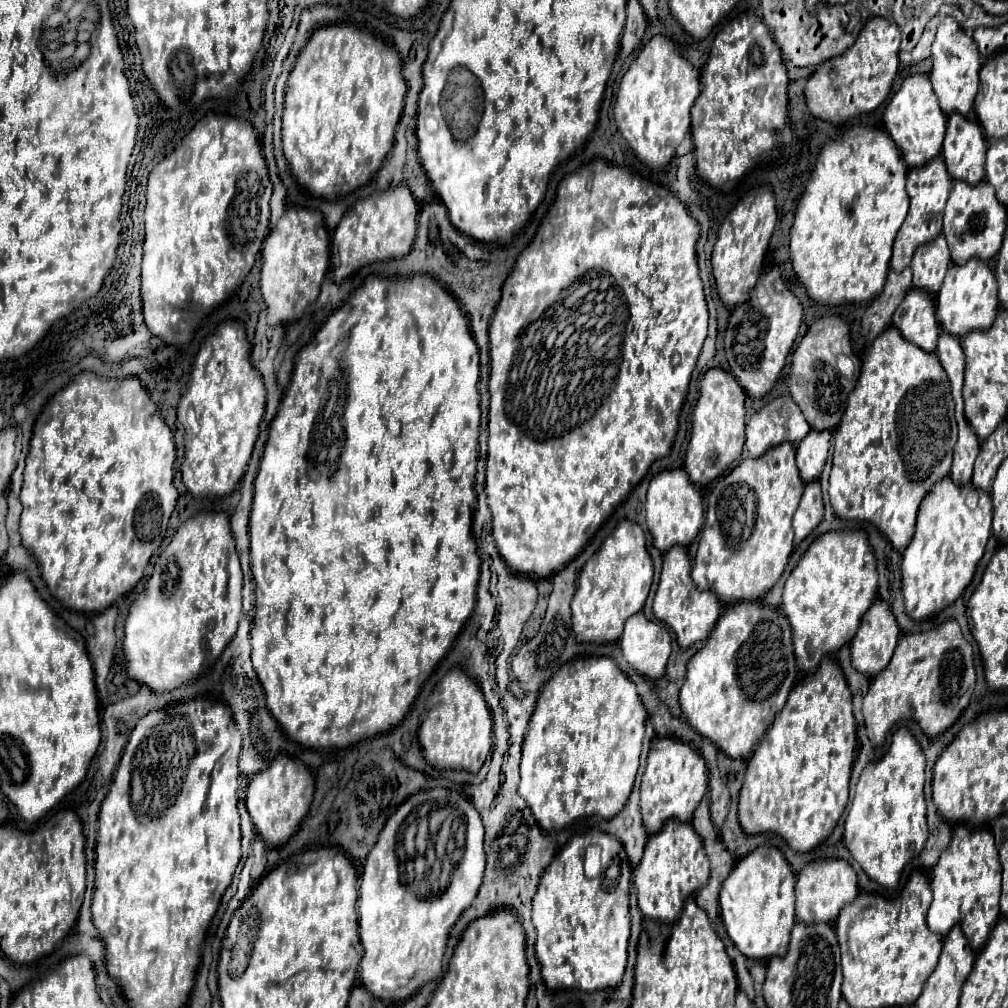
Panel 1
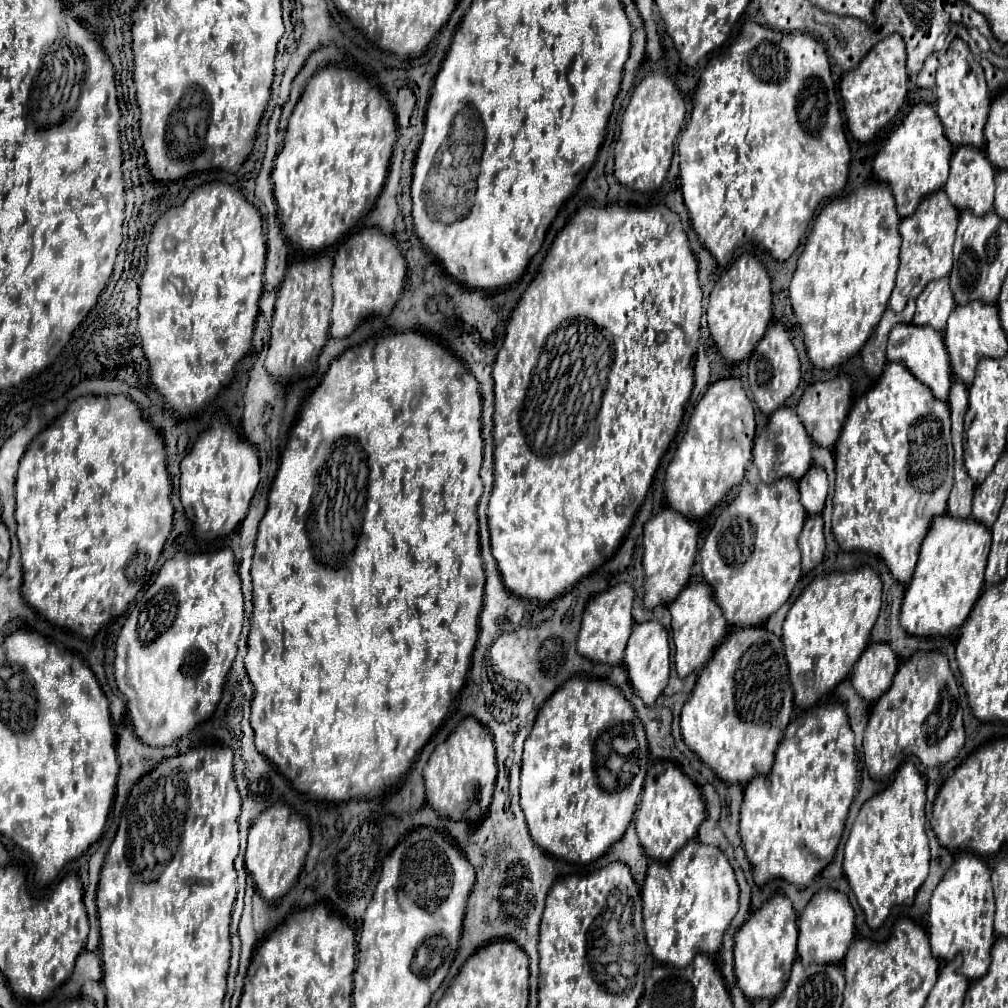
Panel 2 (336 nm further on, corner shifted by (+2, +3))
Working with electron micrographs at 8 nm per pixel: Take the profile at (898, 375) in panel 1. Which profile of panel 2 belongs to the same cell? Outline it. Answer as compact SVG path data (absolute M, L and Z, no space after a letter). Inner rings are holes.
M891 362L887 364L881 380L877 382L877 386L873 390L869 390L867 394L863 394L855 406L851 408L849 416L847 416L847 422L841 430L841 436L835 444L835 470L837 470L837 478L835 478L835 492L833 492L833 536L839 544L841 550L845 552L869 552L869 554L875 554L879 558L883 558L883 562L887 564L891 576L907 586L909 580L913 578L913 572L915 572L915 564L917 564L917 558L919 558L919 548L921 548L921 542L923 538L927 536L927 530L933 522L933 518L937 516L943 516L945 514L945 508L947 508L947 498L949 498L949 492L953 488L953 444L951 444L951 420L949 420L949 408L945 402L933 398L931 390L921 384L903 364L899 362Z

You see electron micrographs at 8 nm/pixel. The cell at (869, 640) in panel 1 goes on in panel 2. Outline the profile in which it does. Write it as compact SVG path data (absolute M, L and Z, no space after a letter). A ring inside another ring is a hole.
M889 644L867 646L851 674L851 682L859 698L869 704L877 702L877 696L881 696L881 692L887 692L889 684L893 684L897 668L899 660Z

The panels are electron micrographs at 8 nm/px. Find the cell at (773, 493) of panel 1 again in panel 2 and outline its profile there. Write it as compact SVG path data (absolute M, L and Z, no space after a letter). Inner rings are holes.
M789 478L775 484L745 480L735 490L735 498L721 506L699 554L703 580L709 584L729 626L763 626L789 600L801 578L797 538L803 530L805 516L797 482Z

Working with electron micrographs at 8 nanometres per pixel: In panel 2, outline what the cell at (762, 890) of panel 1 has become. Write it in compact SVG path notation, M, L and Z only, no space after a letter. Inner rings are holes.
M775 894L759 910L751 912L749 920L735 934L735 976L737 976L737 984L741 984L741 990L745 992L745 998L749 1002L763 998L767 1000L777 998L789 980L789 972L795 958L797 958L797 916L787 896Z

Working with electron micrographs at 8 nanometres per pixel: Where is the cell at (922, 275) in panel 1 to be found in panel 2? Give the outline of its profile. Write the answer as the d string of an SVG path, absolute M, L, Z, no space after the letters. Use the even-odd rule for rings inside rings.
M949 278L931 282L917 298L917 312L913 318L915 326L931 326L937 332L945 330L945 320L955 308L953 292L949 290Z

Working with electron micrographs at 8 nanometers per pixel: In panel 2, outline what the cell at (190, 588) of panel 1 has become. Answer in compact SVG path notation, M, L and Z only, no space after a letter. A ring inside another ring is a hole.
M221 548L221 550L213 550L213 552L205 552L205 554L179 552L177 556L173 556L171 560L167 560L163 564L163 568L159 570L159 576L153 582L153 586L147 590L147 594L143 594L135 602L133 608L135 610L127 618L123 630L119 632L117 644L115 644L115 680L117 680L119 692L127 700L127 712L129 712L129 718L133 722L133 730L135 730L137 738L141 742L149 744L149 746L171 746L179 738L189 736L201 722L211 718L211 714L215 712L215 708L217 708L217 704L221 700L223 684L225 684L227 672L231 668L231 662L235 660L235 654L237 654L237 640L239 640L241 626L243 626L243 594L241 594L241 580L239 580L237 562L235 562L233 552L229 548Z

